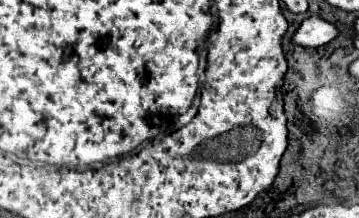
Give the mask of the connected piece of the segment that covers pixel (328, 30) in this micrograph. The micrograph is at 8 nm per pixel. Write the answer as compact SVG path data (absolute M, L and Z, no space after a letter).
M310 16L294 32L292 42L298 46L304 46L304 48L318 48L318 46L328 44L336 36L338 36L338 30L334 24L318 18L318 16Z

